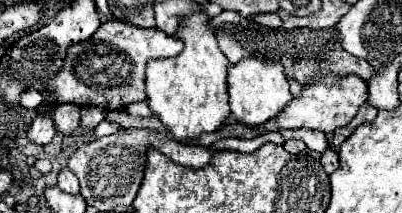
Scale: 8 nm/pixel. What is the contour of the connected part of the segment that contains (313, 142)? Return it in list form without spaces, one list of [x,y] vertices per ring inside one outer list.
[[[279,129],[283,139],[301,139],[311,151],[323,153],[327,145],[327,137],[321,131],[307,131],[307,129]]]

